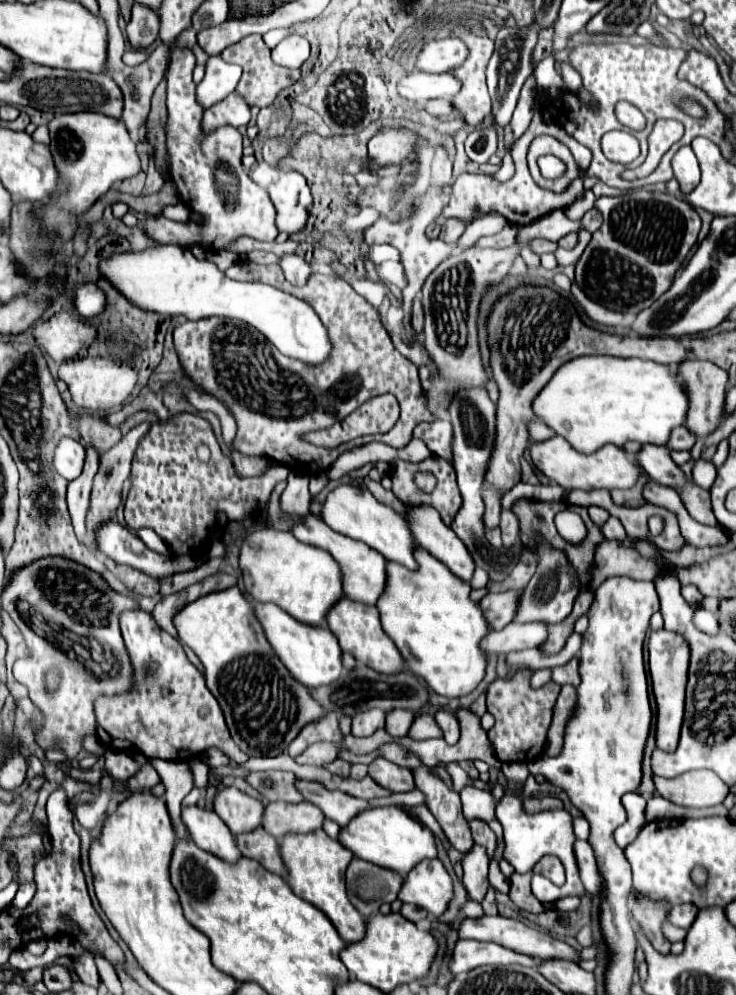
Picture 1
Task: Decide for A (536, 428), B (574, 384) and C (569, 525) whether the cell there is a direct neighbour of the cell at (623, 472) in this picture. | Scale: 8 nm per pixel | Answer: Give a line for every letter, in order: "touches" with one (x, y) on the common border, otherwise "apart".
A: touches (544, 440)
B: touches (586, 452)
C: apart

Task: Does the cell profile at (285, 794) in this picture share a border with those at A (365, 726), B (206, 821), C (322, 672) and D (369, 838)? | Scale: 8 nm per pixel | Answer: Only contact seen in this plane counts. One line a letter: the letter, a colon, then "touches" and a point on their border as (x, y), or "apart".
A: apart
B: apart
C: apart
D: apart

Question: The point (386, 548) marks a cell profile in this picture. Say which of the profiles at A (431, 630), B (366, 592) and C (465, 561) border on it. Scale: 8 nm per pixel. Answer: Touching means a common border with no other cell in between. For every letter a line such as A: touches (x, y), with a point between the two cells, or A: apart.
A: touches (404, 565)
B: touches (352, 538)
C: touches (413, 530)

